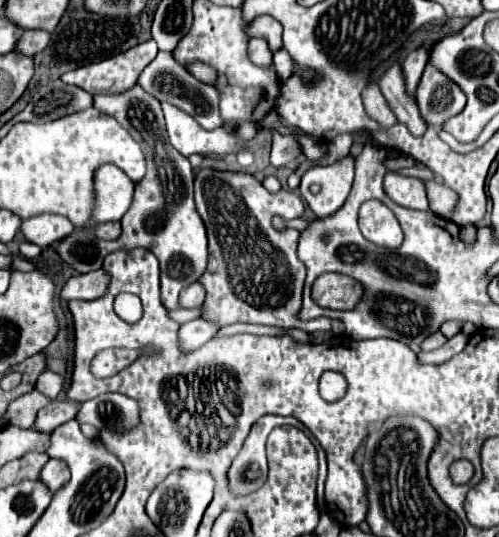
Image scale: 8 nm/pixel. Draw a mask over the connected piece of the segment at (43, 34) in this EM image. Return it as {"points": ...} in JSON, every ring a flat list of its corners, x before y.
{"points":[[25,29,21,35,21,49,17,49,23,55,33,57,35,53,41,53,51,41,51,33,41,29]]}

